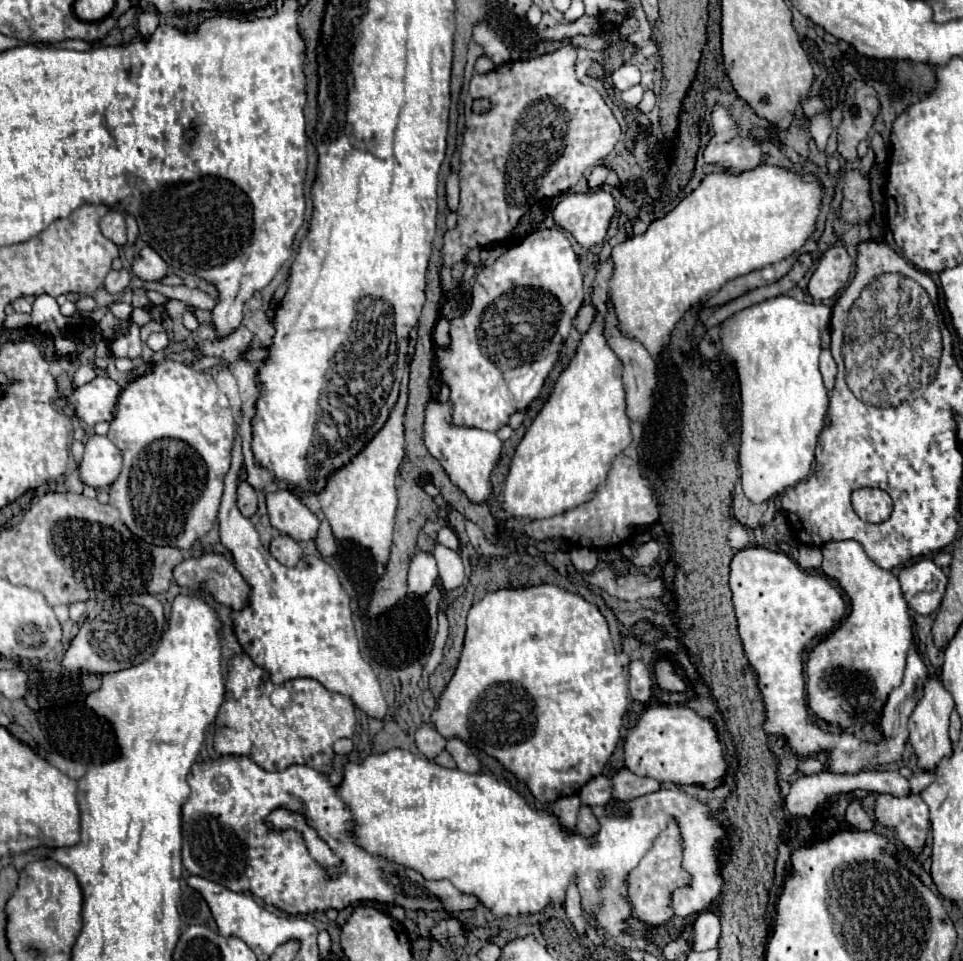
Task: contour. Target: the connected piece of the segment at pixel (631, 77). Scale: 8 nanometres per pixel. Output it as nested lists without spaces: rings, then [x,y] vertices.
[[[623,64],[621,68],[617,68],[613,72],[613,84],[617,90],[627,90],[635,84],[641,82],[641,72],[637,66],[631,66],[631,64]]]

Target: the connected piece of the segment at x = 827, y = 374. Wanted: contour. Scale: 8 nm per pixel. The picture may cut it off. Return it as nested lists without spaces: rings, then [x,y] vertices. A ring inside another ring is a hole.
[[[829,348],[821,350],[819,369],[821,374],[823,374],[823,382],[825,382],[827,390],[831,390],[833,382],[835,382],[835,374],[837,374],[837,364],[835,364]]]

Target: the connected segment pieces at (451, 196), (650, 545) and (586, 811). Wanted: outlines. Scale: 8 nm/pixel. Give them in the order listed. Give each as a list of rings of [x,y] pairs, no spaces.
[[[451,172],[451,176],[447,178],[447,204],[453,212],[459,206],[459,176],[455,172]]]
[[[649,540],[647,544],[643,544],[643,546],[639,546],[639,548],[635,548],[635,546],[623,546],[621,552],[623,552],[625,558],[629,558],[633,564],[649,568],[649,566],[653,566],[653,564],[657,562],[657,558],[659,558],[659,544],[657,544],[655,540]]]
[[[583,804],[583,806],[579,808],[579,816],[577,816],[577,828],[579,828],[579,832],[581,832],[581,834],[585,834],[585,836],[595,834],[595,832],[597,832],[597,828],[599,828],[597,818],[593,816],[593,812],[591,812],[591,808],[589,808],[587,804]]]

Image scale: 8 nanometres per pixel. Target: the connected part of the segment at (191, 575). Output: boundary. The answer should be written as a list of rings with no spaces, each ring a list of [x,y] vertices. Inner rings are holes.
[[[203,554],[189,558],[173,570],[177,586],[203,590],[213,600],[229,608],[243,608],[247,604],[249,586],[235,570],[235,566],[221,554]]]

